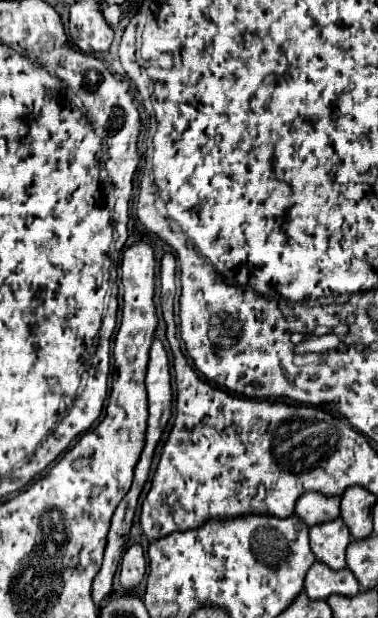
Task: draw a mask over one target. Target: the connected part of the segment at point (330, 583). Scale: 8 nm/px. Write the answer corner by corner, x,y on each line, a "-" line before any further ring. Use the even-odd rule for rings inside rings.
322,562
312,564
304,582
304,592
312,600
326,600
330,594
354,596
358,590
360,590
360,584
350,572
350,568
332,570

